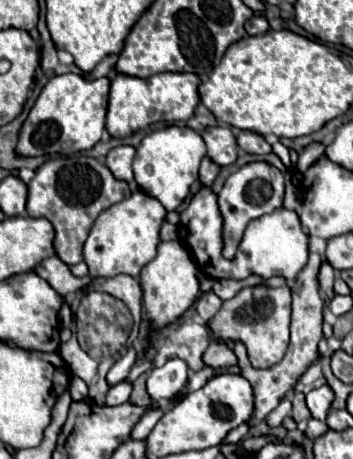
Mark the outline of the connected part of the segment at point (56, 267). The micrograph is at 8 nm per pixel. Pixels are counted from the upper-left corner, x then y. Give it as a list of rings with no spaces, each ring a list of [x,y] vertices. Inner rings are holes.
[[[58,256],[42,260],[42,264],[38,264],[38,268],[34,272],[42,280],[46,280],[50,284],[50,288],[56,290],[60,296],[72,294],[90,284],[90,276],[84,276],[84,278],[72,276],[70,268],[66,264],[62,264],[62,260],[58,260]]]

